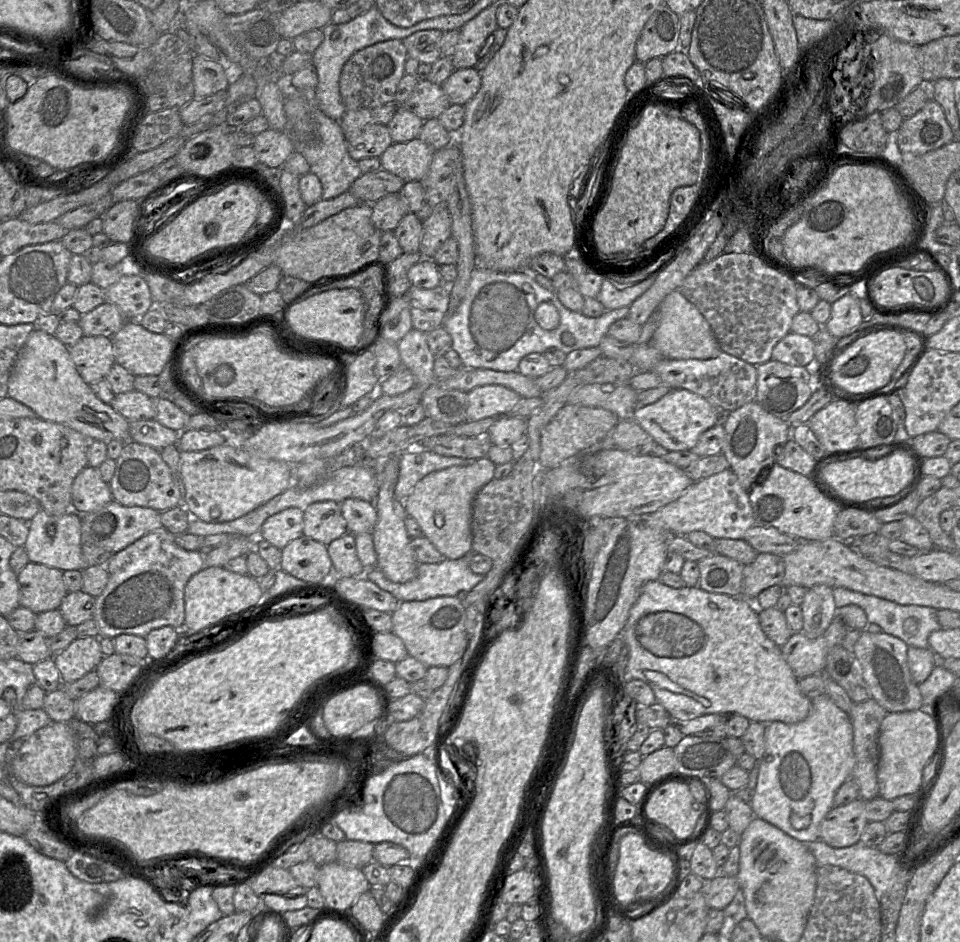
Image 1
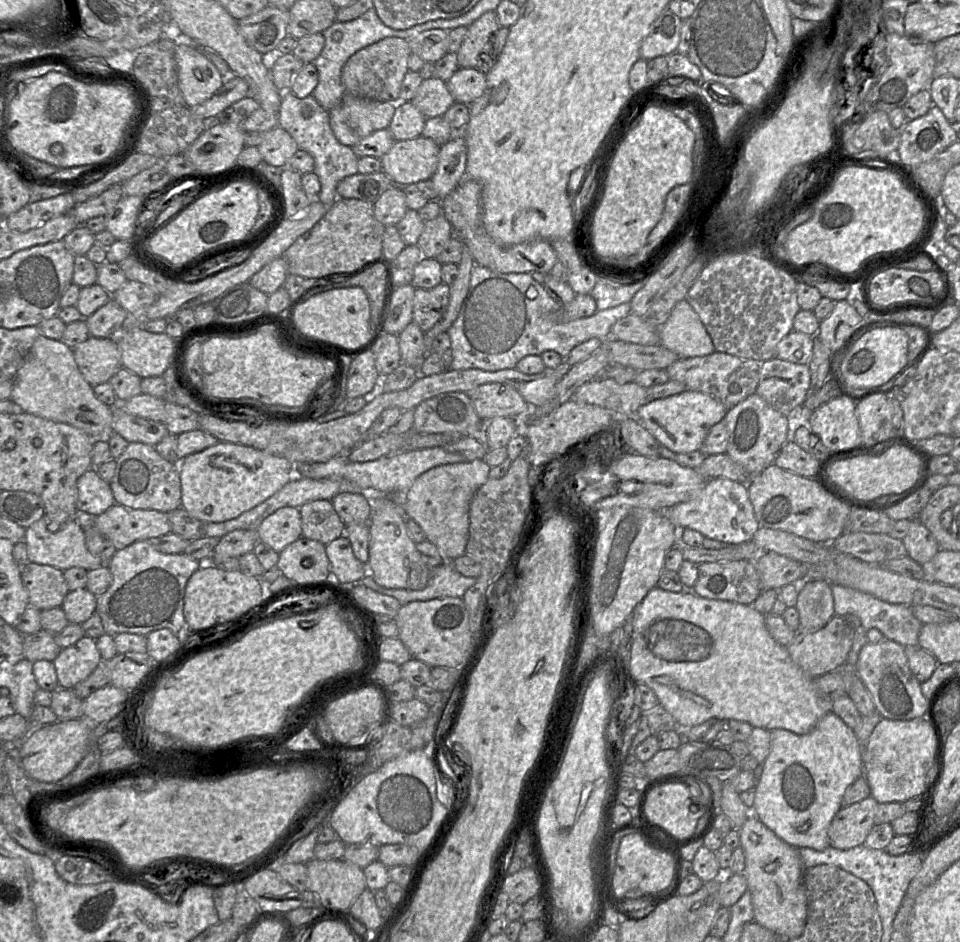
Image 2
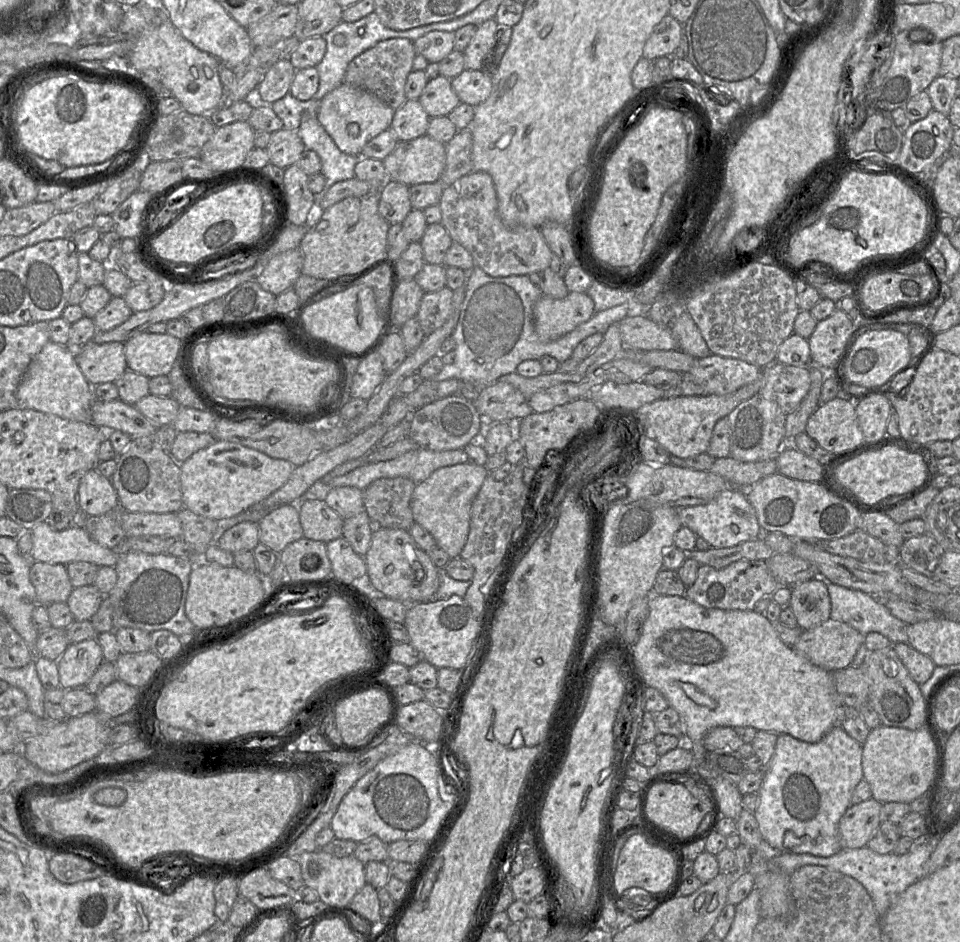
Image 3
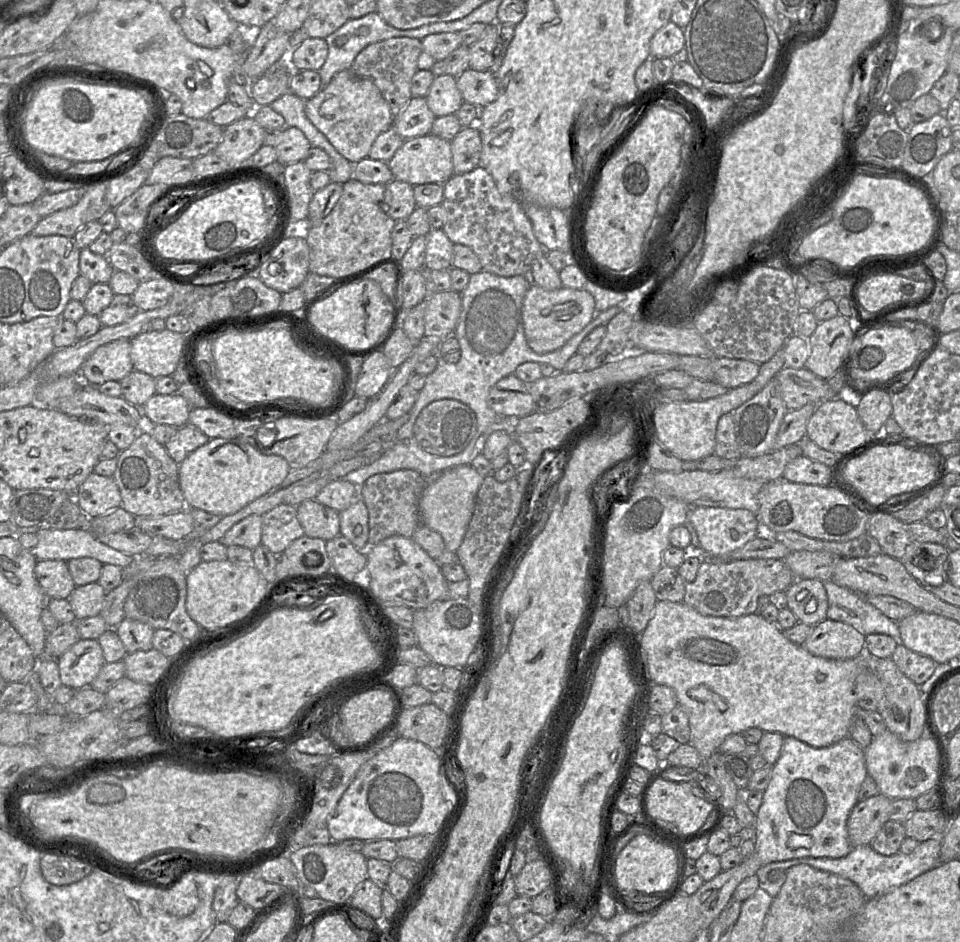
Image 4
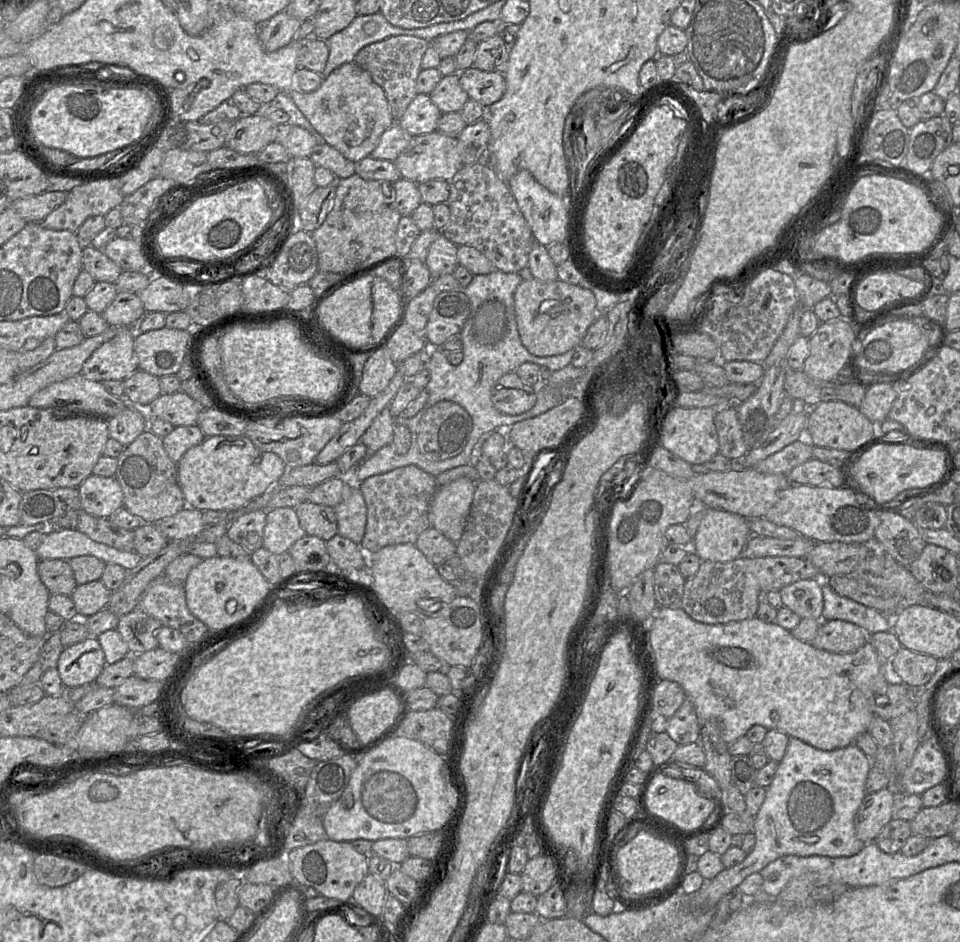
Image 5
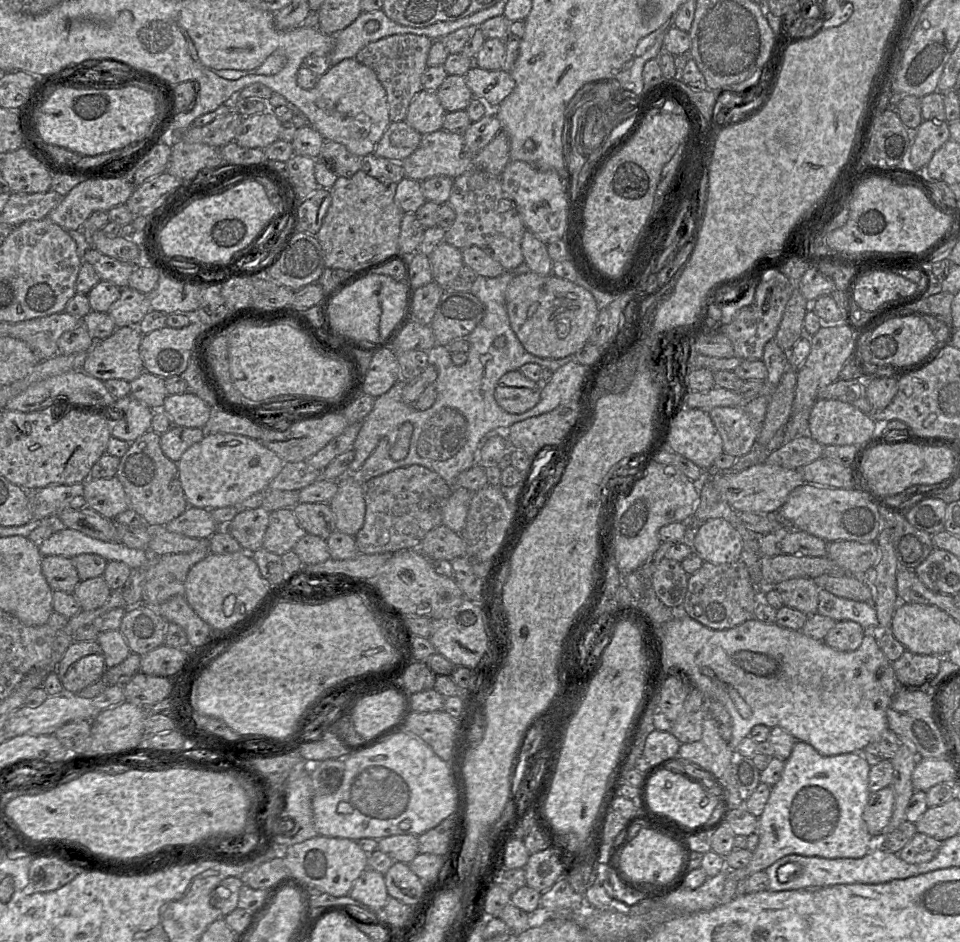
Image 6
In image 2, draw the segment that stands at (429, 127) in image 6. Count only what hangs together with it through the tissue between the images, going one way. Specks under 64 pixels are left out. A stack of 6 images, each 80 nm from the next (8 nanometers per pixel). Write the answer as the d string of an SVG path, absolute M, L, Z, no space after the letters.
M398 102L389 126L395 141L422 136L426 117L411 103Z

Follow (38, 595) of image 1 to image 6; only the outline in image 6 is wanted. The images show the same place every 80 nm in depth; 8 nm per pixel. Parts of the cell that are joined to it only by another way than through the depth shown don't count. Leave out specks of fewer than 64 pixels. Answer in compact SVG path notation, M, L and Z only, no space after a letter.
M50 555L41 559L41 571L52 589L73 593L80 579L71 558Z

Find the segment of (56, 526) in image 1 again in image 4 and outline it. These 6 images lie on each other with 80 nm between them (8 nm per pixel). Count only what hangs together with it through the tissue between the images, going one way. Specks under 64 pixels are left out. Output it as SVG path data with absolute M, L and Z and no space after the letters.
M43 526L36 535L38 542L31 552L37 560L69 561L89 557L102 564L126 568L135 558L101 543L88 527L59 530Z

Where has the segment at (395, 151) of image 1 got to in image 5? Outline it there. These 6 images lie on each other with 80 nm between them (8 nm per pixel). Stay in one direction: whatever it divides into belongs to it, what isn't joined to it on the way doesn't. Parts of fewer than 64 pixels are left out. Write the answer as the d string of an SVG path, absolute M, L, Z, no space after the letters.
M439 131L420 136L414 136L409 147L394 161L401 178L421 184L429 180L449 181L464 166L460 153L458 139Z

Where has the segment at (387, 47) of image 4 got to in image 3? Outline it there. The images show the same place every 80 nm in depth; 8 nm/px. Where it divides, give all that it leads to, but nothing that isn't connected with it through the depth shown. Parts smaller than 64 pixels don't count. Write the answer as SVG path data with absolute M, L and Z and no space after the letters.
M390 38L380 41L348 64L344 82L374 94L396 110L407 100L405 84L408 75L413 71L412 65L416 54L414 44L409 39Z

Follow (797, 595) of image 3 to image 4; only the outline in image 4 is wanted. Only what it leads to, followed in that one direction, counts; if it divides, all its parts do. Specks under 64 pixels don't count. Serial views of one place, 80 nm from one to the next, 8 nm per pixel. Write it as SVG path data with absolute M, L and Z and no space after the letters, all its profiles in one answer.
M797 579L785 591L787 607L798 621L815 626L827 619L828 597L819 579Z

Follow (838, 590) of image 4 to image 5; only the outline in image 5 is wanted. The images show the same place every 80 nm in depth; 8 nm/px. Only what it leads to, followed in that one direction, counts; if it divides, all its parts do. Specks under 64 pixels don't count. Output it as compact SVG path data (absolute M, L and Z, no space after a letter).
M822 582L823 611L821 621L844 620L861 627L867 635L892 630L892 619L880 611L838 595L831 586Z

